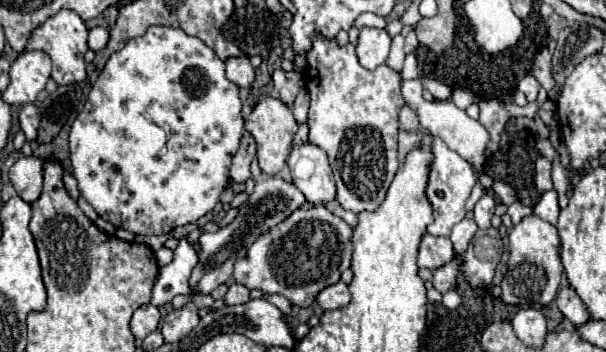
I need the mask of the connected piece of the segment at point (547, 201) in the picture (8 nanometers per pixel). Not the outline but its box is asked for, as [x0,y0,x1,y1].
[532,190,560,226]

